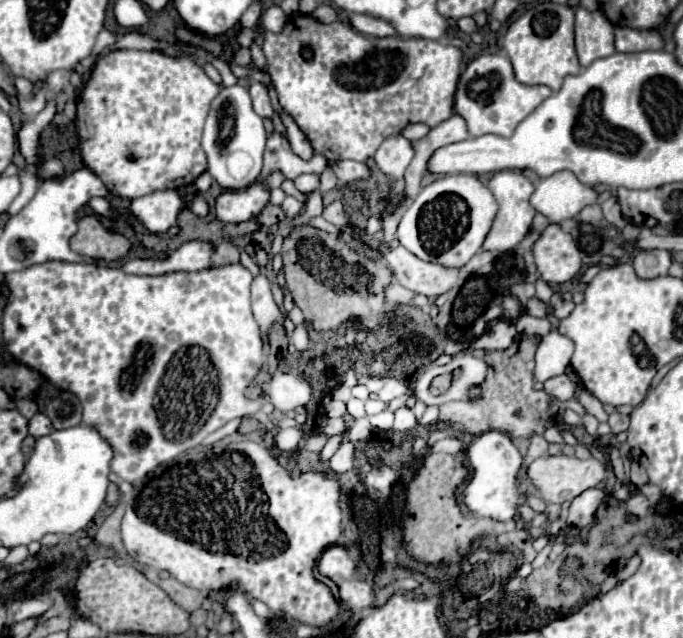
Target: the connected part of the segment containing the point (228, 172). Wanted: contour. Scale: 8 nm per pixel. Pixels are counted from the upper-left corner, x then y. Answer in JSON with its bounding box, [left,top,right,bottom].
[202,85,266,189]

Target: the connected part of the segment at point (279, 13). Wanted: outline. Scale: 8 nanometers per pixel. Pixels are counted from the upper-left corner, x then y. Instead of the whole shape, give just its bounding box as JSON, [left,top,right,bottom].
[262,5,288,33]

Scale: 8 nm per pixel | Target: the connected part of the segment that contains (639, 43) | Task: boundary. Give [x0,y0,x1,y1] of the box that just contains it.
[616,27,664,53]

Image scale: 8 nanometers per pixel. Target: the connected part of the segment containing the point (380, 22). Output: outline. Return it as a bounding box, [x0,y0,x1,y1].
[350,15,396,37]

